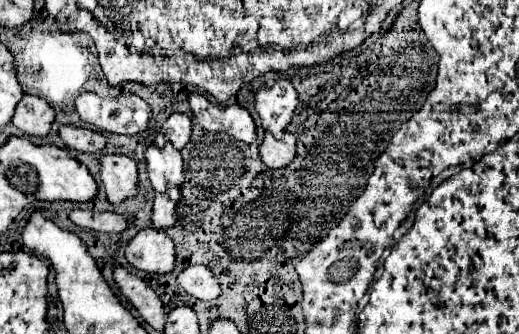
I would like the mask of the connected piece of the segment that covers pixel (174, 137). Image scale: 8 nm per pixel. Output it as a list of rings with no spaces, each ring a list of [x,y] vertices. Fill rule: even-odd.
[[[172,113],[168,121],[164,123],[162,131],[156,135],[156,145],[164,147],[166,143],[172,143],[176,149],[184,149],[190,141],[192,133],[192,121],[184,113]]]

